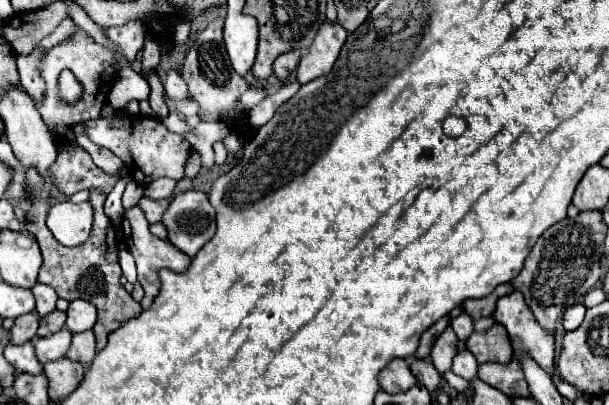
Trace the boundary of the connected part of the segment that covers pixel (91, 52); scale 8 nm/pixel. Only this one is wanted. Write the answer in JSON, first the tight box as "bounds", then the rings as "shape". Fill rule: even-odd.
{"bounds":[38,28,120,126],"shape":[[[78,28],[74,38],[70,38],[68,42],[64,42],[64,44],[60,44],[60,46],[56,46],[50,52],[44,54],[40,70],[42,70],[42,78],[46,82],[46,98],[44,98],[44,102],[38,104],[38,110],[42,110],[44,122],[62,122],[62,124],[72,126],[76,122],[94,120],[94,118],[100,116],[100,108],[106,104],[106,94],[110,92],[112,84],[116,82],[116,76],[118,76],[120,68],[114,60],[112,50],[108,50],[104,46],[98,46],[84,30]],[[64,68],[72,70],[76,80],[84,86],[82,100],[76,100],[74,104],[62,104],[62,98],[58,96],[58,76]]]}

